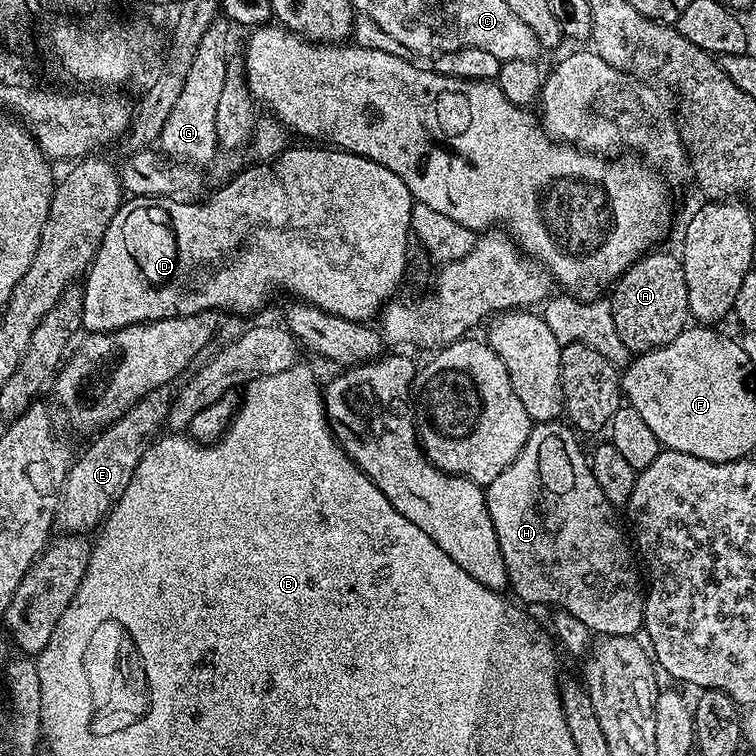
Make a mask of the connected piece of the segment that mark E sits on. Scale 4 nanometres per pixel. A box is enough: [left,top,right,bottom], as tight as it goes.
[55,386,174,534]

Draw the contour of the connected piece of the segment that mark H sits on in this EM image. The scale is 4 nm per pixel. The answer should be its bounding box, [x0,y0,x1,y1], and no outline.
[487,422,645,637]

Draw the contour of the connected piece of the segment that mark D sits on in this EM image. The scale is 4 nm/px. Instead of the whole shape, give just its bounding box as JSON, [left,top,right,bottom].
[82,146,414,333]

